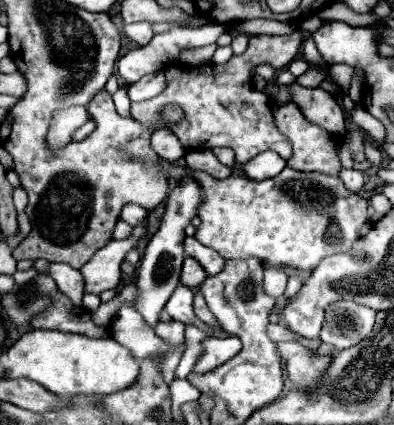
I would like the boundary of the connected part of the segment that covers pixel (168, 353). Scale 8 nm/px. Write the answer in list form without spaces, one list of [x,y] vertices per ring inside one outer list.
[[[122,303],[118,309],[118,319],[112,325],[112,337],[128,347],[136,359],[146,359],[158,355],[160,371],[164,375],[164,381],[170,383],[174,379],[174,371],[178,367],[178,361],[182,357],[184,345],[180,347],[168,347],[164,341],[160,341],[150,327],[140,319],[140,315],[134,311],[130,303]]]

